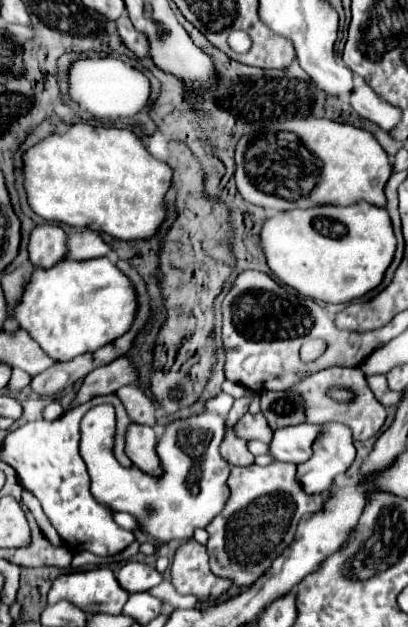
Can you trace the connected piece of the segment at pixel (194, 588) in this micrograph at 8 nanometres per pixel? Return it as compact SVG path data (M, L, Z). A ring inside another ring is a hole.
M189 539L175 553L171 567L173 587L181 595L195 595L197 599L215 599L231 587L231 581L225 577L215 577L209 569L207 547Z

